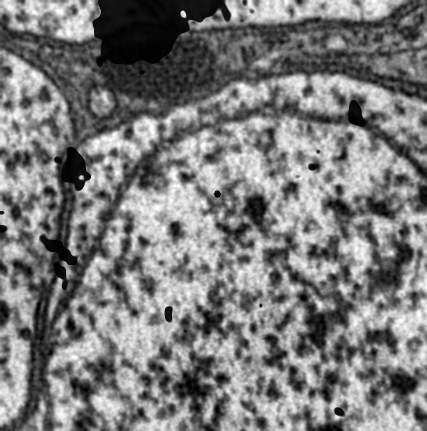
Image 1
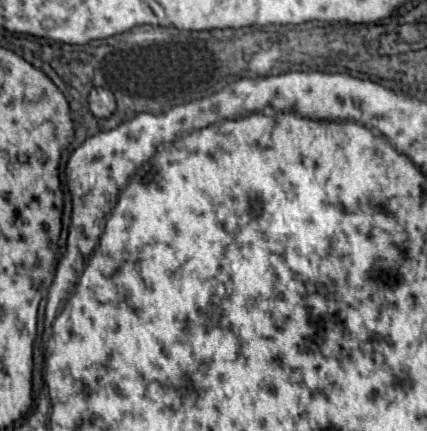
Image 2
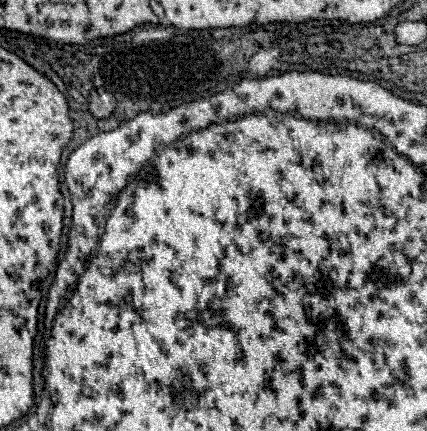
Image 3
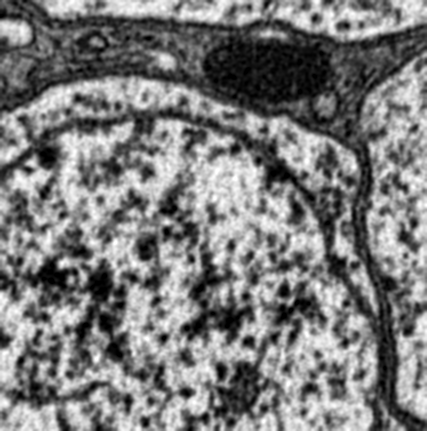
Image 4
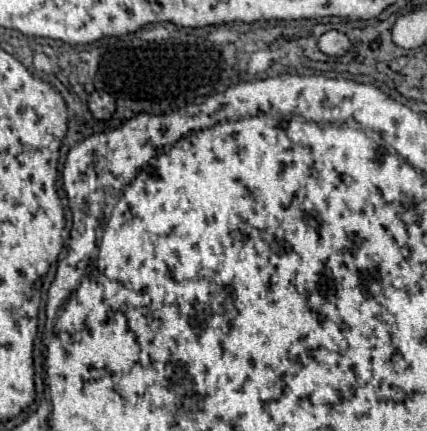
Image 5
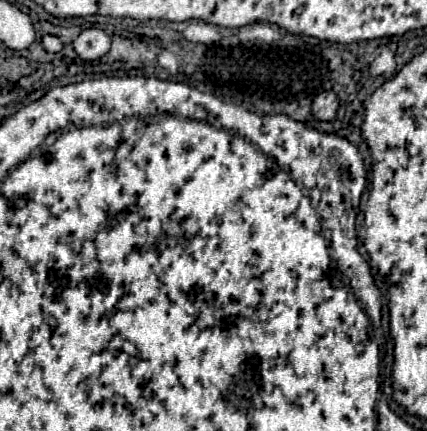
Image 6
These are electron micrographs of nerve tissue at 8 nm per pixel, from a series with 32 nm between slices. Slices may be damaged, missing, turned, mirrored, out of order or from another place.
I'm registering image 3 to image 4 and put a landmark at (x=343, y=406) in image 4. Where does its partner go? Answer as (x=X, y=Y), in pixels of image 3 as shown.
(x=83, y=406)

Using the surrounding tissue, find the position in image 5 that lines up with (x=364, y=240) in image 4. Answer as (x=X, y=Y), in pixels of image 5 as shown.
(x=62, y=240)

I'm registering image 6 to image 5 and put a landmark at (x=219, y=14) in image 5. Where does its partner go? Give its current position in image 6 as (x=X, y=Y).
(x=207, y=14)

